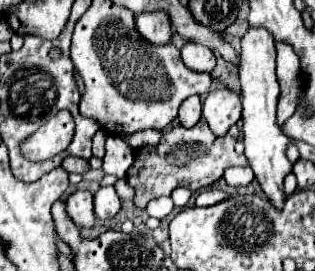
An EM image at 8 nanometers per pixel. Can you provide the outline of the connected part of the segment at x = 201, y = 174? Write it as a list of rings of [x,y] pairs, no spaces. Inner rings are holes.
[[[199,121],[199,125],[185,129],[185,127],[173,127],[171,131],[163,133],[159,145],[151,147],[145,145],[135,153],[135,163],[127,171],[127,183],[135,189],[135,205],[145,207],[147,201],[161,197],[161,195],[171,195],[175,187],[187,187],[191,191],[201,189],[211,185],[213,181],[223,177],[223,171],[233,165],[247,167],[245,163],[239,163],[239,155],[235,153],[235,141],[237,141],[237,127],[231,127],[227,135],[215,137],[207,121]]]

